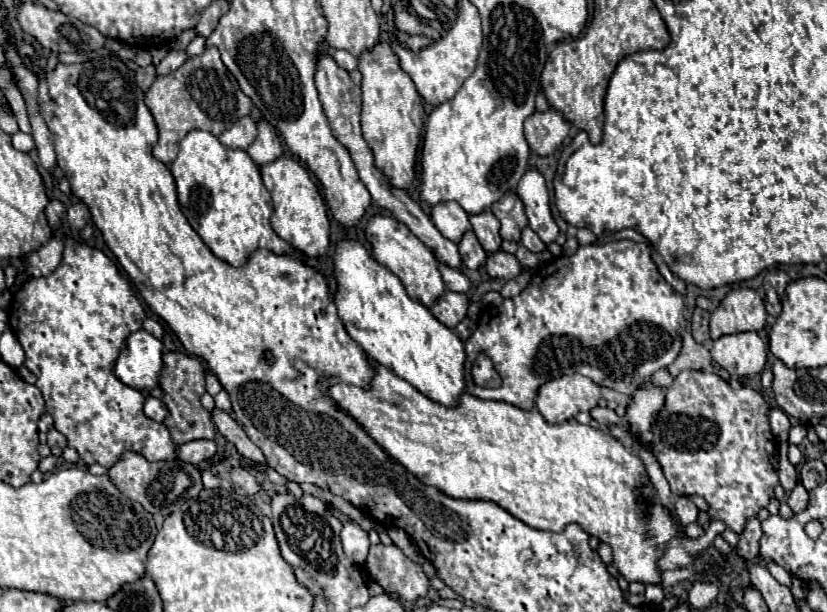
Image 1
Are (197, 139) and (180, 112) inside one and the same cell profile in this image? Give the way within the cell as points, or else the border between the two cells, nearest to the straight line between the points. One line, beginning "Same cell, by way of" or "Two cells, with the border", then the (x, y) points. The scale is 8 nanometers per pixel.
Two cells, with the border (169, 167), (178, 157), (180, 142), (186, 137), (188, 132), (192, 130), (205, 130), (218, 137)

